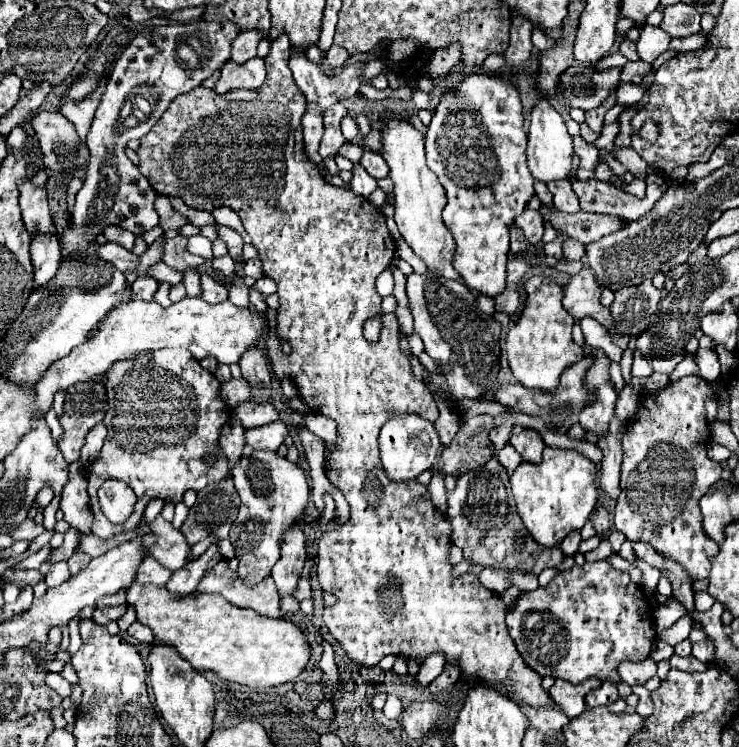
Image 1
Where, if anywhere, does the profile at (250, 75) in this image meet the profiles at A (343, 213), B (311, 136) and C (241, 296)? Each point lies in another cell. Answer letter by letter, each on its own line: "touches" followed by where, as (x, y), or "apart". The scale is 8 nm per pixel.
A: touches (244, 88)
B: apart
C: apart

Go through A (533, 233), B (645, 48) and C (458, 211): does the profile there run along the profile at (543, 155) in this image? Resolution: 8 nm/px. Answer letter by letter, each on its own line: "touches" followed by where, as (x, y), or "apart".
A: apart
B: apart
C: touches (526, 158)

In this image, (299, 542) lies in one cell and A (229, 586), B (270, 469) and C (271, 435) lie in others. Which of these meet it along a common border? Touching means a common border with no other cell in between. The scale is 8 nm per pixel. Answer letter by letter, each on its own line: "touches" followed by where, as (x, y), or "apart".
A: touches (275, 585)
B: touches (279, 545)
C: apart

